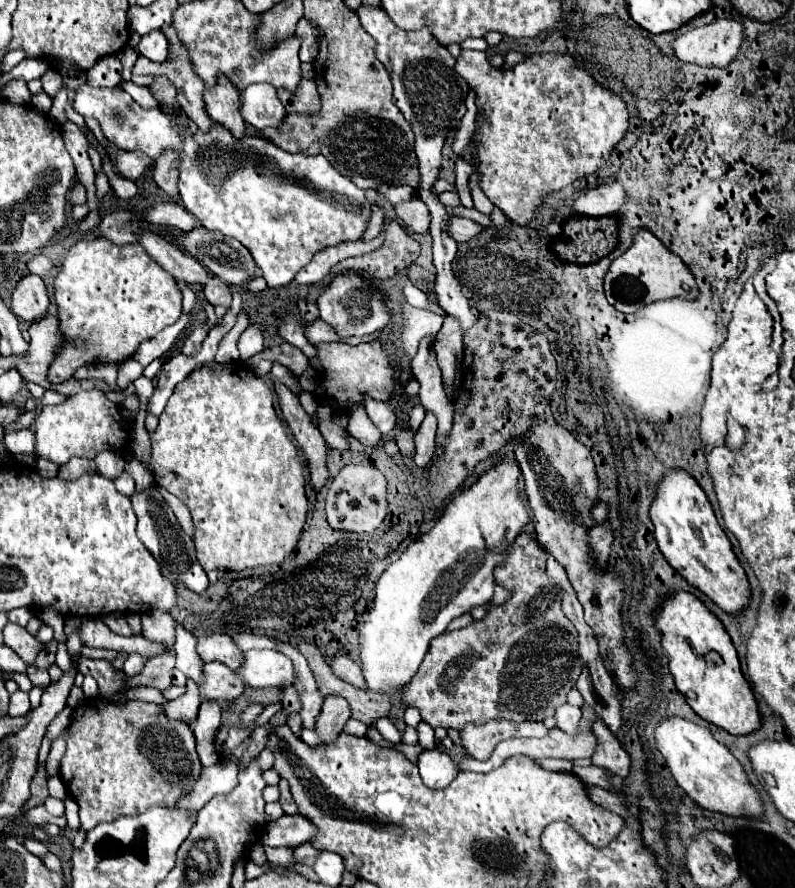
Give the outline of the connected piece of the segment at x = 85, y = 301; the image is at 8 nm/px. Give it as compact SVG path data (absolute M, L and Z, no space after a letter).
M107 239L75 243L63 259L63 269L55 277L53 297L59 307L61 331L67 337L67 345L59 351L53 365L49 367L47 381L51 385L71 379L79 367L89 363L123 363L143 341L153 339L159 331L177 323L181 317L181 293L175 285L175 279L161 265L157 265L139 243L127 243L121 247L109 243Z

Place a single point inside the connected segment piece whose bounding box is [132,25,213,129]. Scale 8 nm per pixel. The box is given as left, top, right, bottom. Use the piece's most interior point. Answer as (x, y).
(189, 89)

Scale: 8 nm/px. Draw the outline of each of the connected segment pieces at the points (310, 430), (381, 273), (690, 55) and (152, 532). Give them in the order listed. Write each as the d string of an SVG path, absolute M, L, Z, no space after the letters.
M273 377L273 383L275 383L275 391L279 395L279 405L281 405L283 417L307 459L307 465L311 471L309 473L311 485L315 489L321 489L329 477L327 465L325 465L327 443L325 443L319 427L311 421L311 415L301 407L299 397L287 385L283 385L277 377Z
M397 221L385 223L383 231L385 231L385 241L379 249L363 257L351 257L337 263L331 269L331 275L345 271L355 271L355 273L359 271L367 273L373 279L387 279L409 267L419 255L419 243L411 235L407 235Z
M717 19L679 35L671 47L675 57L683 63L723 67L735 59L741 43L743 27L731 19Z
M151 485L151 487L143 489L143 491L135 491L131 501L133 501L133 511L135 511L137 519L139 519L139 523L137 523L137 537L153 553L153 557L161 563L161 571L167 577L171 577L173 581L185 583L195 593L205 591L209 581L207 581L207 573L203 571L203 567L199 565L199 561L195 557L193 541L187 537L187 533L181 531L181 525L175 519L175 515L171 511L171 507L167 505L167 501L163 499L159 487Z

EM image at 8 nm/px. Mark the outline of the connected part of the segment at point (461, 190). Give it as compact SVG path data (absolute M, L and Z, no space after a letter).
M459 157L455 164L456 187L461 204L466 208L474 208L470 189L467 184L471 171L471 166L462 157Z

